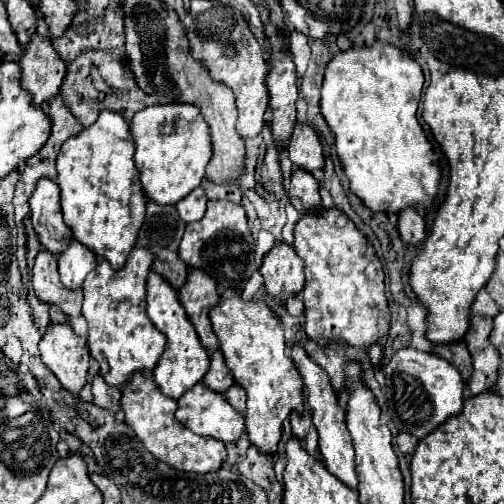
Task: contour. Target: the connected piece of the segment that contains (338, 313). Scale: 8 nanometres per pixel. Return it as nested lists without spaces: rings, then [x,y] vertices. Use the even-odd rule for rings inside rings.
[[[319,207],[303,215],[293,235],[293,249],[305,261],[303,303],[307,335],[319,347],[325,347],[331,339],[345,339],[359,349],[369,349],[371,345],[385,347],[389,331],[385,273],[365,235],[337,207]],[[369,251],[371,257],[365,257]]]

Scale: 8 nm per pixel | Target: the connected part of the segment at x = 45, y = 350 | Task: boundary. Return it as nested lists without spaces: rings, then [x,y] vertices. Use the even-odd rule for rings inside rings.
[[[49,325],[39,343],[43,363],[55,373],[63,389],[79,395],[87,383],[89,349],[69,325]]]

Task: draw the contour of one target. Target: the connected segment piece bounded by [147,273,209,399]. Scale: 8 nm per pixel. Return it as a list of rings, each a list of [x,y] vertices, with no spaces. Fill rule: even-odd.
[[[151,273],[147,279],[147,315],[151,319],[151,323],[167,337],[167,345],[165,345],[165,353],[161,355],[157,367],[153,369],[153,381],[157,383],[157,387],[161,389],[163,395],[171,397],[171,399],[179,399],[187,389],[191,389],[195,383],[199,383],[203,379],[203,375],[209,369],[209,355],[205,351],[205,347],[201,345],[195,329],[191,327],[175,289],[161,277]]]

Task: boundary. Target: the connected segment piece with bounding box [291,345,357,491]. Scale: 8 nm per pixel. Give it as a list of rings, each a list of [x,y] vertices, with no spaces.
[[[295,345],[291,349],[291,359],[295,361],[297,369],[301,371],[301,375],[305,377],[305,389],[307,389],[307,403],[311,407],[311,417],[313,417],[313,425],[319,433],[319,451],[323,455],[325,467],[337,477],[341,479],[349,489],[357,489],[357,471],[355,471],[355,451],[353,451],[353,443],[351,443],[351,435],[345,427],[345,411],[339,407],[337,395],[329,383],[327,373],[315,365],[303,351],[303,347]]]

